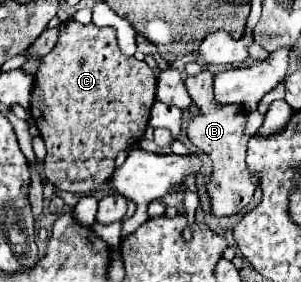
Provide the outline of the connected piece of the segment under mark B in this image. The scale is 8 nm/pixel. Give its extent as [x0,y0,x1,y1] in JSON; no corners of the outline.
[186,70,258,216]

